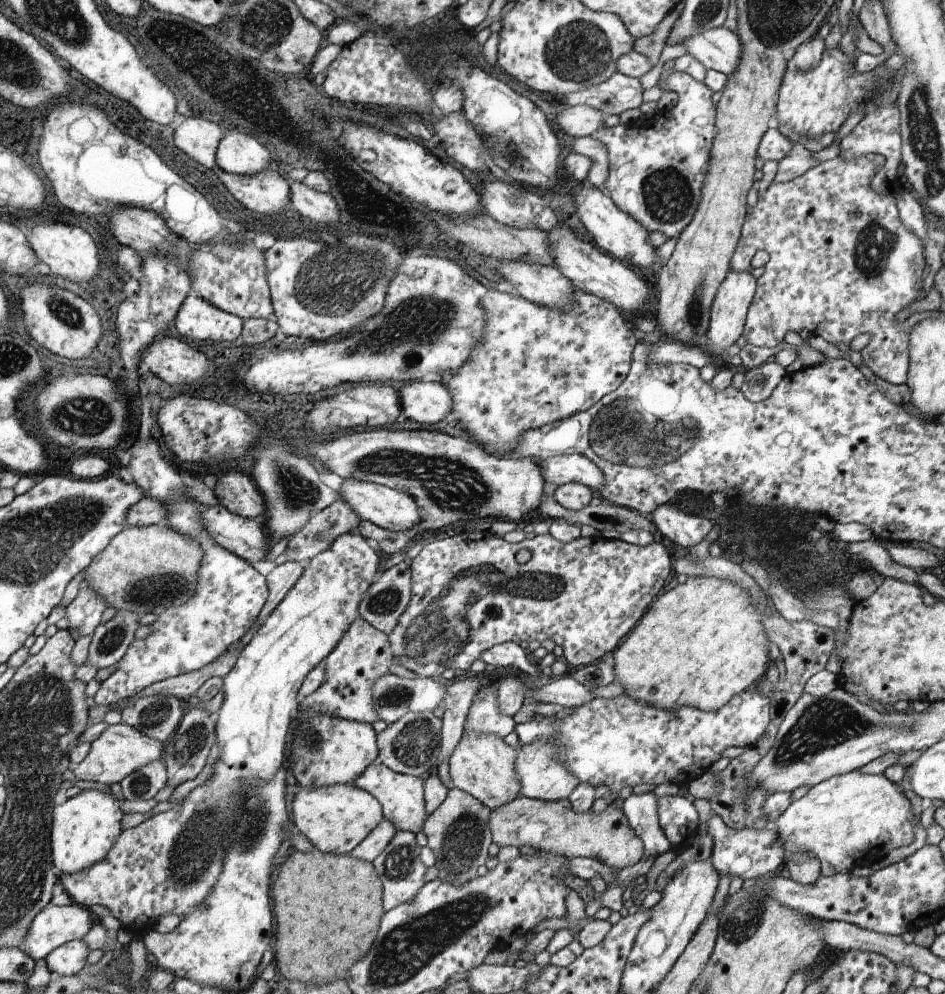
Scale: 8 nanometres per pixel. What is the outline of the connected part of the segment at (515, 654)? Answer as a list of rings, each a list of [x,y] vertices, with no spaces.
[[[516,642],[495,644],[492,648],[484,650],[480,654],[480,660],[494,668],[516,668],[530,676],[539,676],[540,667],[533,665],[526,659],[527,651],[522,649]]]

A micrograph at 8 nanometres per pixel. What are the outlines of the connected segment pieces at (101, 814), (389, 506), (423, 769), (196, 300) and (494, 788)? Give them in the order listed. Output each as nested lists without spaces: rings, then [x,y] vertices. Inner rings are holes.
[[[80,790],[74,798],[54,805],[52,810],[53,863],[58,874],[76,874],[99,863],[114,846],[120,833],[120,803],[108,792]]]
[[[344,479],[339,494],[342,499],[356,512],[362,521],[369,521],[379,528],[390,531],[410,531],[418,524],[422,524],[420,508],[408,493],[390,489],[385,485],[358,481],[357,479]]]
[[[432,711],[404,714],[378,734],[379,762],[389,766],[394,772],[425,778],[438,765],[442,727],[443,719],[435,716]]]
[[[191,293],[177,313],[176,330],[190,340],[200,342],[239,343],[244,331],[244,320],[226,313],[210,301]]]
[[[468,732],[461,736],[456,751],[449,758],[449,774],[456,788],[470,793],[488,808],[500,808],[522,797],[522,784],[518,778],[518,747],[506,744],[503,739],[488,734],[478,736]]]

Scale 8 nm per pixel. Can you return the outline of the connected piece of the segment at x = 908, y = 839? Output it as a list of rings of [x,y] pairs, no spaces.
[[[854,769],[810,787],[802,798],[792,801],[788,810],[780,814],[776,819],[774,829],[778,830],[778,838],[784,846],[786,858],[796,852],[812,852],[818,858],[821,874],[824,876],[849,872],[859,866],[870,867],[876,859],[882,860],[890,850],[909,846],[914,840],[914,826],[918,824],[914,823],[912,805],[904,793],[884,773],[868,774]]]

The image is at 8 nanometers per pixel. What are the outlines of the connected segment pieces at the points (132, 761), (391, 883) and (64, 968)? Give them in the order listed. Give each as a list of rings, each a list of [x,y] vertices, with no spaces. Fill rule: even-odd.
[[[122,722],[108,725],[108,728],[102,732],[102,736],[91,743],[88,756],[82,762],[74,765],[73,774],[78,780],[88,780],[88,782],[111,786],[114,782],[121,783],[126,776],[140,770],[142,766],[160,761],[163,758],[164,742],[151,739],[144,732],[138,732],[137,728]]]
[[[399,831],[386,850],[378,858],[374,859],[374,868],[378,868],[382,884],[384,885],[384,902],[386,910],[392,910],[412,900],[414,896],[424,887],[424,864],[420,862],[420,846],[416,844],[415,833],[410,831]]]
[[[71,940],[55,948],[46,956],[46,966],[51,972],[64,976],[78,974],[88,965],[86,962],[91,948],[82,940]]]

